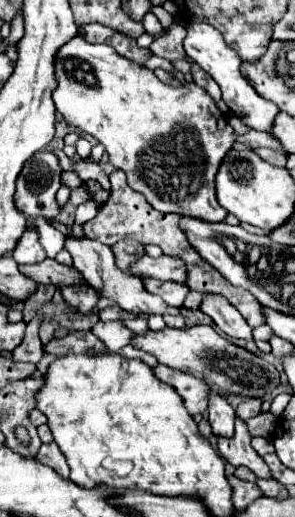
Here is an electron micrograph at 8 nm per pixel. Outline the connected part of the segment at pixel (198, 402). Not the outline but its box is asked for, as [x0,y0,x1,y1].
[154,365,210,415]

